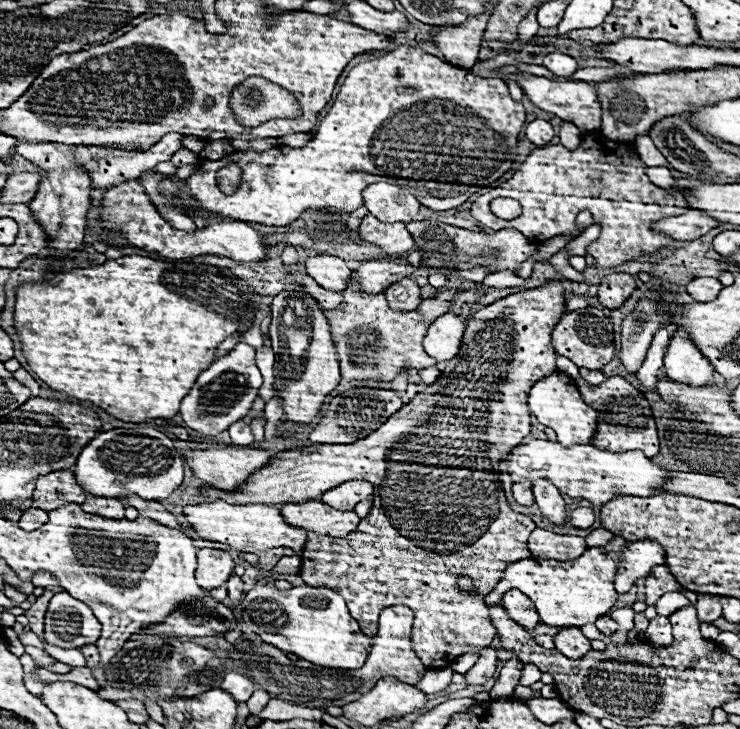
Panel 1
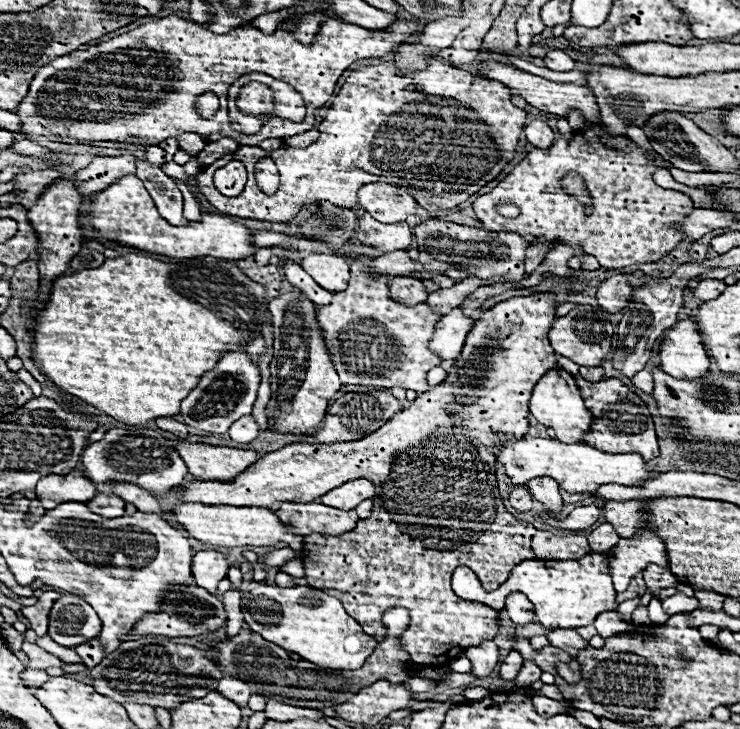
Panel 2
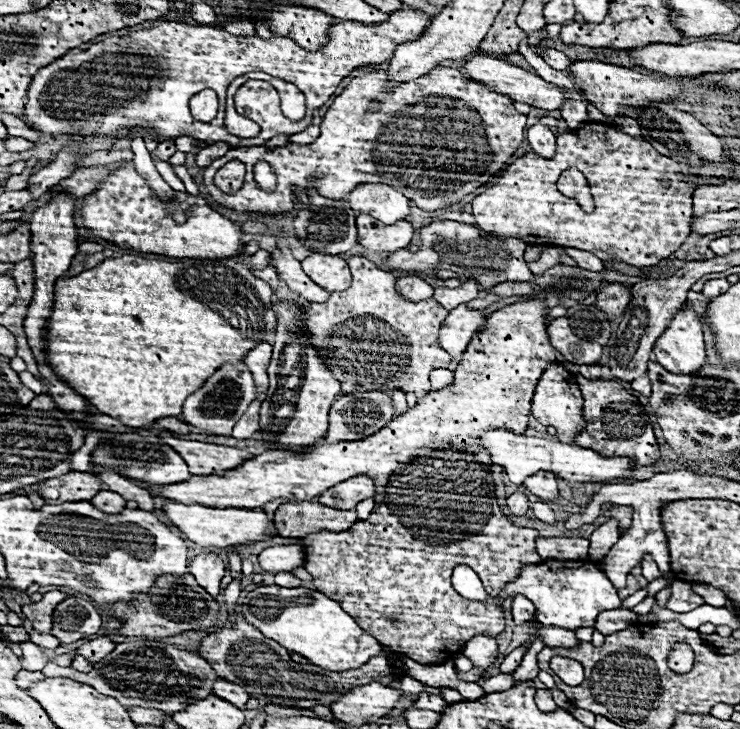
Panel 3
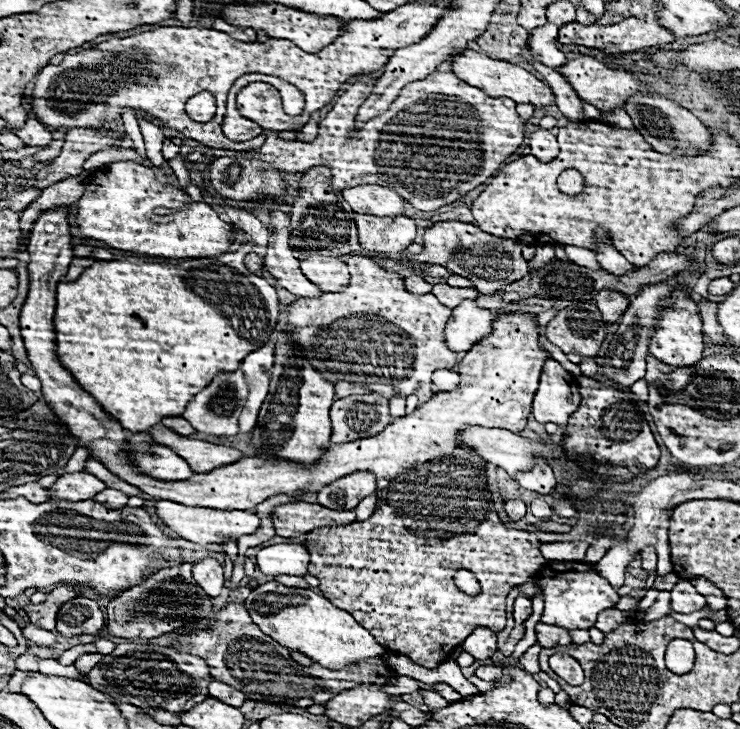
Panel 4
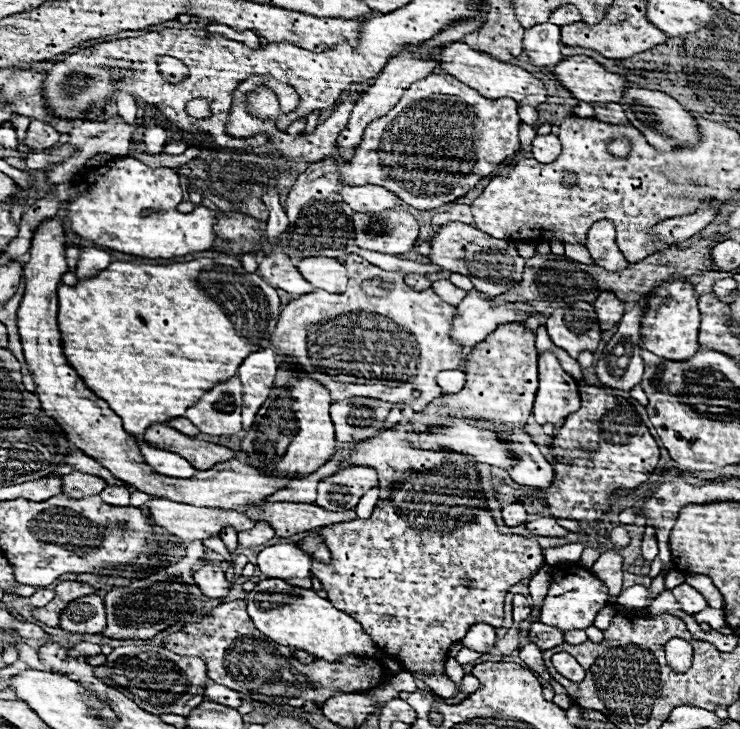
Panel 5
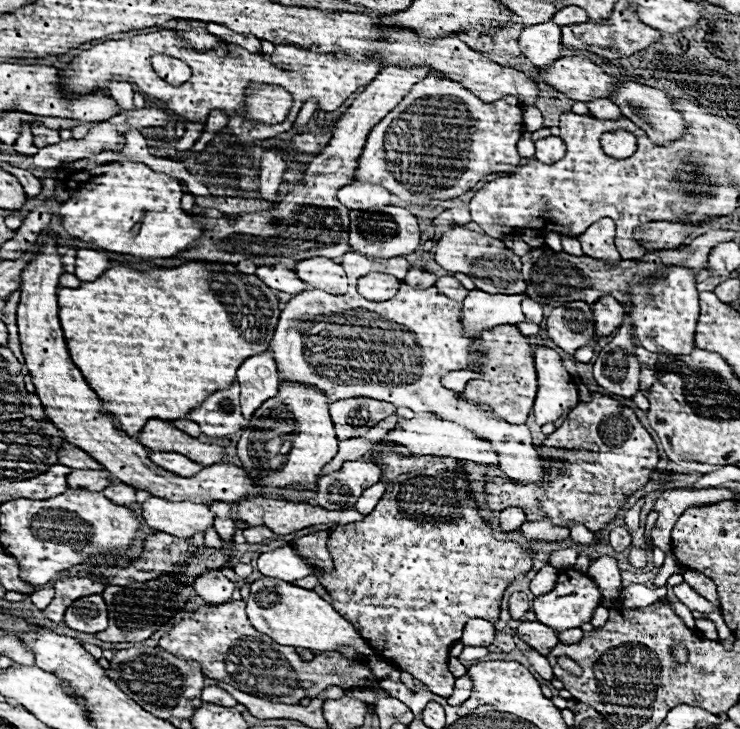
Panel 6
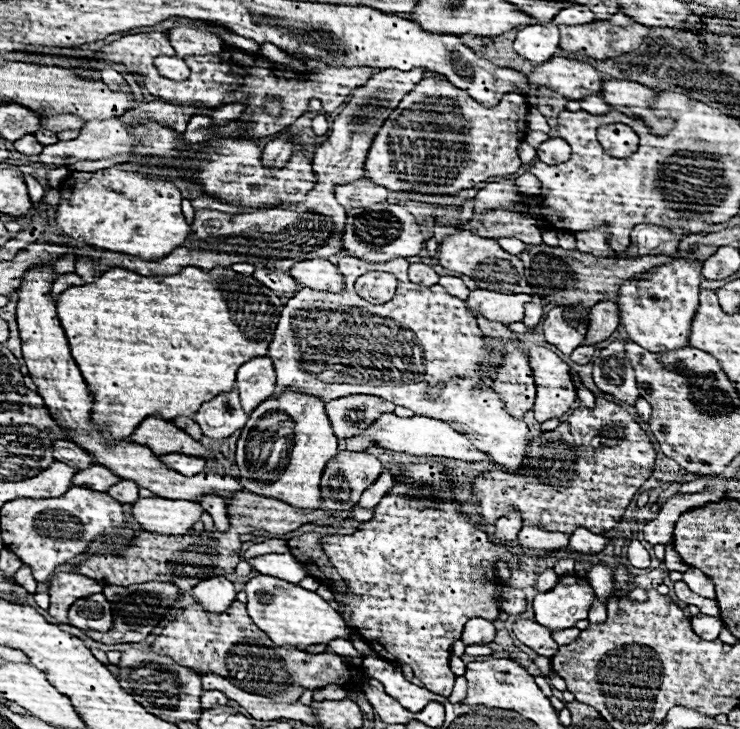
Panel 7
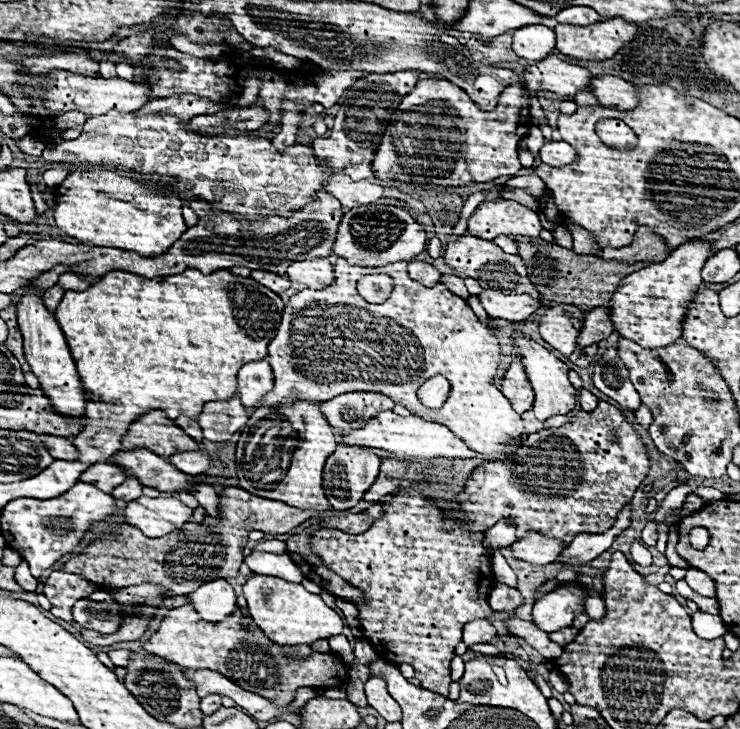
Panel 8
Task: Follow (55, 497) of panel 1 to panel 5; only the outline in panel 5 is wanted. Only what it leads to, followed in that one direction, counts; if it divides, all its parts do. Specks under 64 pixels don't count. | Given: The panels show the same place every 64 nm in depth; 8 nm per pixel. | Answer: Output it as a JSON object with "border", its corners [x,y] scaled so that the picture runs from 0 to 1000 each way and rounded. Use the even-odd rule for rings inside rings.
{"border":[[[97,645],[95,650],[84,653],[84,669],[89,678],[100,680],[100,683],[111,683],[111,680],[119,680],[119,678],[132,678],[138,675],[138,669],[143,669],[143,658],[132,656],[132,653],[124,653],[124,650],[111,650],[111,647],[103,647]]]}

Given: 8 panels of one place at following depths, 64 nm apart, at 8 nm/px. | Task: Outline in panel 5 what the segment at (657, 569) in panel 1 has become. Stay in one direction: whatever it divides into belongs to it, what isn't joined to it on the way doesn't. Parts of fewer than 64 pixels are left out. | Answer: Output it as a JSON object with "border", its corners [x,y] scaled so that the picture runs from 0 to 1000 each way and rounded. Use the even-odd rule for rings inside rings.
{"border":[[[876,716],[870,730],[870,738],[868,738],[868,763],[878,774],[886,760],[889,760],[889,749],[886,749],[886,741],[884,741],[884,724]]]}

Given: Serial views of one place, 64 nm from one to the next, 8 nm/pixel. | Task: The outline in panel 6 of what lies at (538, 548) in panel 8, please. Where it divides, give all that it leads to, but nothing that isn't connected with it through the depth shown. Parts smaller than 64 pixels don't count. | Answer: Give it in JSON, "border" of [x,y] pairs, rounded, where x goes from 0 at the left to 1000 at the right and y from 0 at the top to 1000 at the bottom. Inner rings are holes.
{"border":[[[738,713],[711,716],[703,727],[714,743],[759,743],[759,741],[770,738],[770,727],[757,724],[757,722],[746,722]]]}

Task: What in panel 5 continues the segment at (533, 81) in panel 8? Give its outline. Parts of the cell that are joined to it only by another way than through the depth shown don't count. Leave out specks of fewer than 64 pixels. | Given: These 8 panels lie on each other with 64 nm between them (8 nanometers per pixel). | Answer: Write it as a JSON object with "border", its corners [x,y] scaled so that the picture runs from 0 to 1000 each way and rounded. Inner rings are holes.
{"border":[[[795,77],[762,80],[749,91],[746,102],[773,129],[773,134],[795,143],[835,140],[843,121],[851,118],[849,110],[822,99]]]}

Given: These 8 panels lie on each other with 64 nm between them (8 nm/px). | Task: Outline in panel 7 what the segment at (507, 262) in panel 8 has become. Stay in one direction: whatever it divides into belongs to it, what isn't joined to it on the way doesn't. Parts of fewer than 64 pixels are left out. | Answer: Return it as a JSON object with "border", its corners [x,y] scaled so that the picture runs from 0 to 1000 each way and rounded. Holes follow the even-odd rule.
{"border":[[[622,316],[614,324],[605,324],[595,340],[592,354],[600,368],[608,368],[619,376],[630,376],[641,384],[657,384],[657,387],[673,387],[673,401],[695,401],[695,403],[719,403],[716,390],[708,379],[708,365],[700,351],[692,351],[681,346],[670,329],[649,326],[638,321],[635,316]]]}

